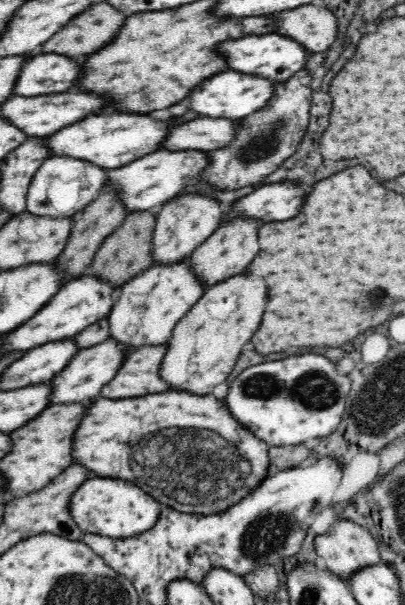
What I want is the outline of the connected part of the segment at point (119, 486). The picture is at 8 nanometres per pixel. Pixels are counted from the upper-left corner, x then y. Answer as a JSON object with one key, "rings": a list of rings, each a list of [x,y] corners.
{"rings":[[[94,477],[84,481],[70,499],[70,515],[84,533],[96,533],[106,537],[129,538],[148,531],[158,521],[162,508],[156,499],[144,493],[140,487],[108,477]]]}

